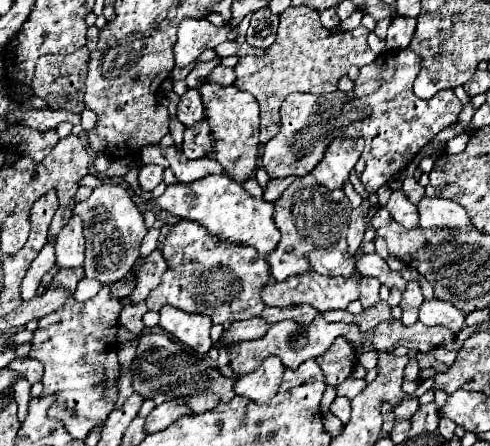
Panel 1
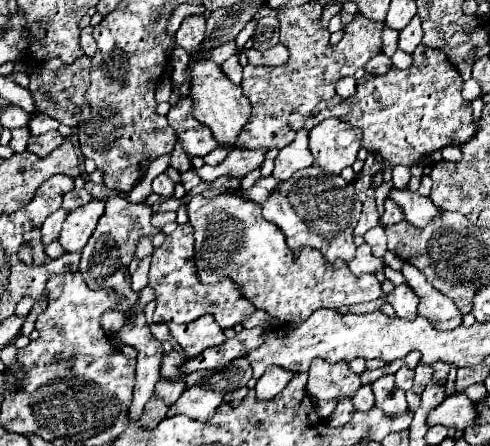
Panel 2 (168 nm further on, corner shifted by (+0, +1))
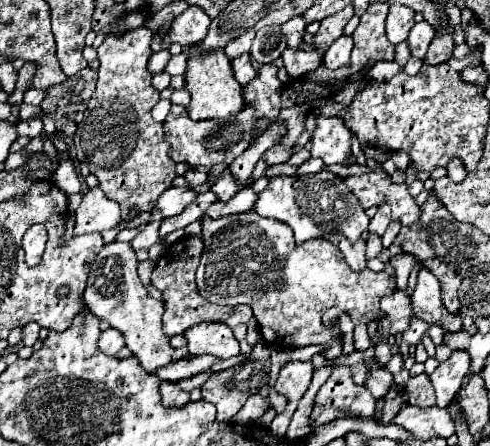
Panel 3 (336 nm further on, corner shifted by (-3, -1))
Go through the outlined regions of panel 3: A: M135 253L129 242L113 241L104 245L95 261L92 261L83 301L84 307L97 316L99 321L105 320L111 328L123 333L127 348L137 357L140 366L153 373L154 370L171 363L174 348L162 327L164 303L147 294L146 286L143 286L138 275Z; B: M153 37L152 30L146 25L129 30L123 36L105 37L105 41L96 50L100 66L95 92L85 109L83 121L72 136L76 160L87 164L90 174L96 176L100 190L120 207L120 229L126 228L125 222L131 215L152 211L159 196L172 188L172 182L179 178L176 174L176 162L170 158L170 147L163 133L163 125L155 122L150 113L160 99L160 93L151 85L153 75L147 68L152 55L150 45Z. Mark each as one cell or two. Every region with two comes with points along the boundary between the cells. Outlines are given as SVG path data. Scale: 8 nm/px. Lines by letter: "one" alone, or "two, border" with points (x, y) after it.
A: one
B: one

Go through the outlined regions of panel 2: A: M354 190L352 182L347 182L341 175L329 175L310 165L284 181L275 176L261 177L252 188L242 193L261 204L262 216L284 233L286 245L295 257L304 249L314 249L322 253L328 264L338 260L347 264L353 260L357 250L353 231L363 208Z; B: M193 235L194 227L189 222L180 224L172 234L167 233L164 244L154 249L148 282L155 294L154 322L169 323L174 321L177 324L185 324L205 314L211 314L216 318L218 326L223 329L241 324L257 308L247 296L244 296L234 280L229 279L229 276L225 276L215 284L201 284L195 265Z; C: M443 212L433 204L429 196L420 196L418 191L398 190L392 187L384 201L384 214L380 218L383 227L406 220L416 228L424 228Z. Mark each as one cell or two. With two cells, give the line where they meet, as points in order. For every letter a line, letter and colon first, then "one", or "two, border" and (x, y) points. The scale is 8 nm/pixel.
A: two, border (281, 181), (270, 193), (262, 204)
B: one
C: two, border (388, 197), (403, 212), (405, 219)

